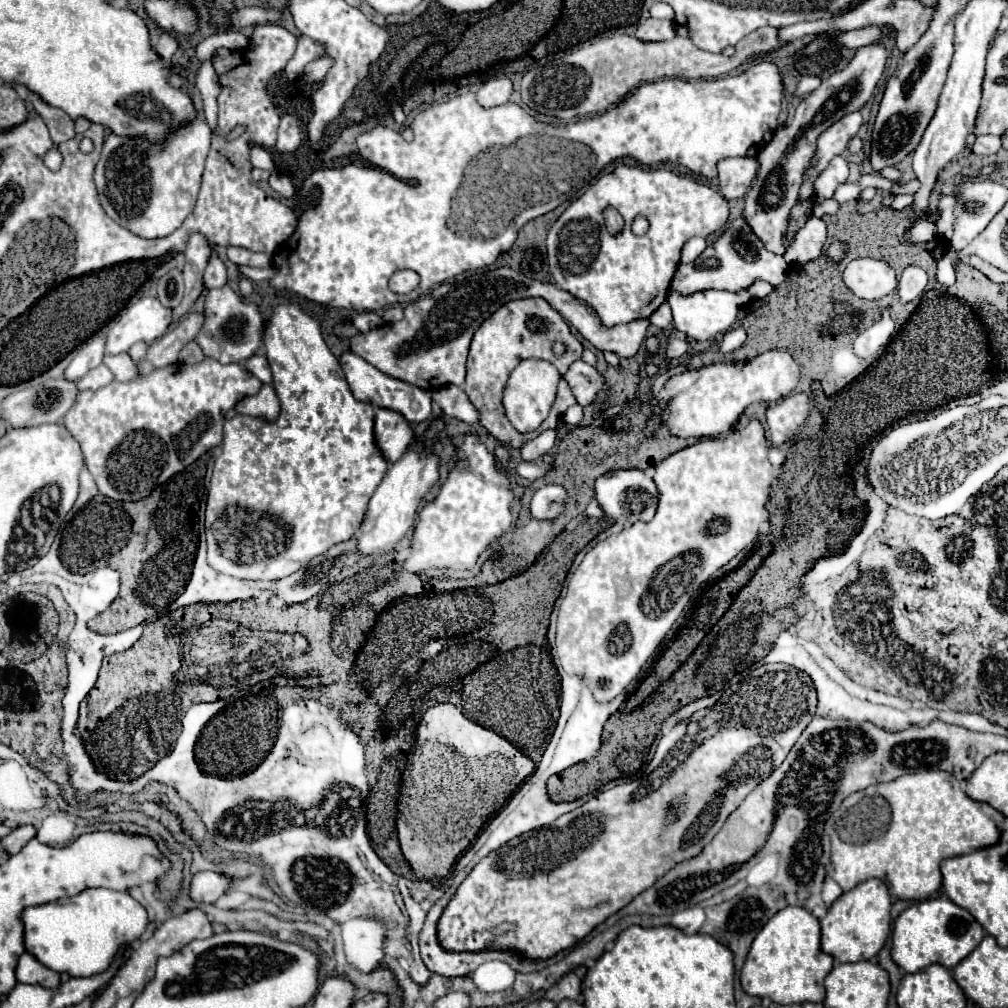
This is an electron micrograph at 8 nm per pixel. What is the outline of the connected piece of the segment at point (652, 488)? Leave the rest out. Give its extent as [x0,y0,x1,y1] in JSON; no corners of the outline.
[596,470,660,524]

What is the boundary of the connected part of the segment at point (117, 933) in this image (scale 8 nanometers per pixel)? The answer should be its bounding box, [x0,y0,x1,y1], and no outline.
[22,888,148,976]

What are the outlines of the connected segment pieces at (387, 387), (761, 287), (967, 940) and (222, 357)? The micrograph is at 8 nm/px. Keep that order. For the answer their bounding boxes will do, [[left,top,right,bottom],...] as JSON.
[[340,352,432,422],[668,282,774,340],[892,898,984,972],[194,284,268,364]]

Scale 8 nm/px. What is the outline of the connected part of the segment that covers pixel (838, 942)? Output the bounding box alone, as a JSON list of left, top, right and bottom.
[820,880,890,962]

